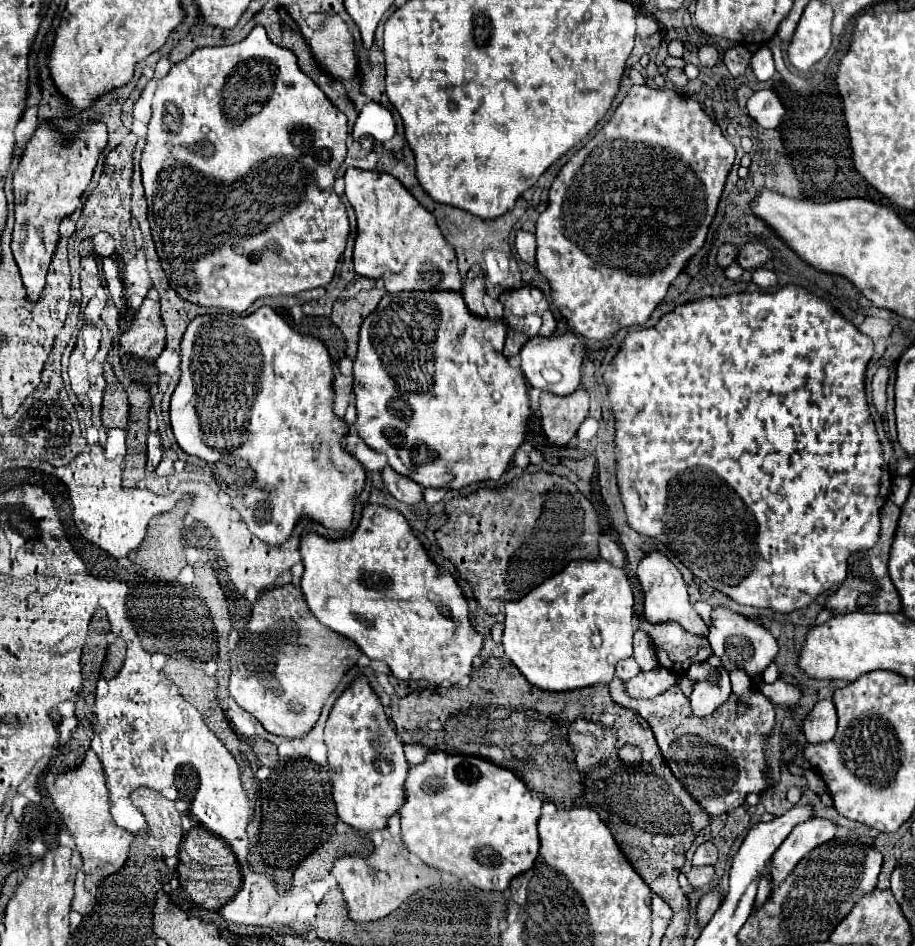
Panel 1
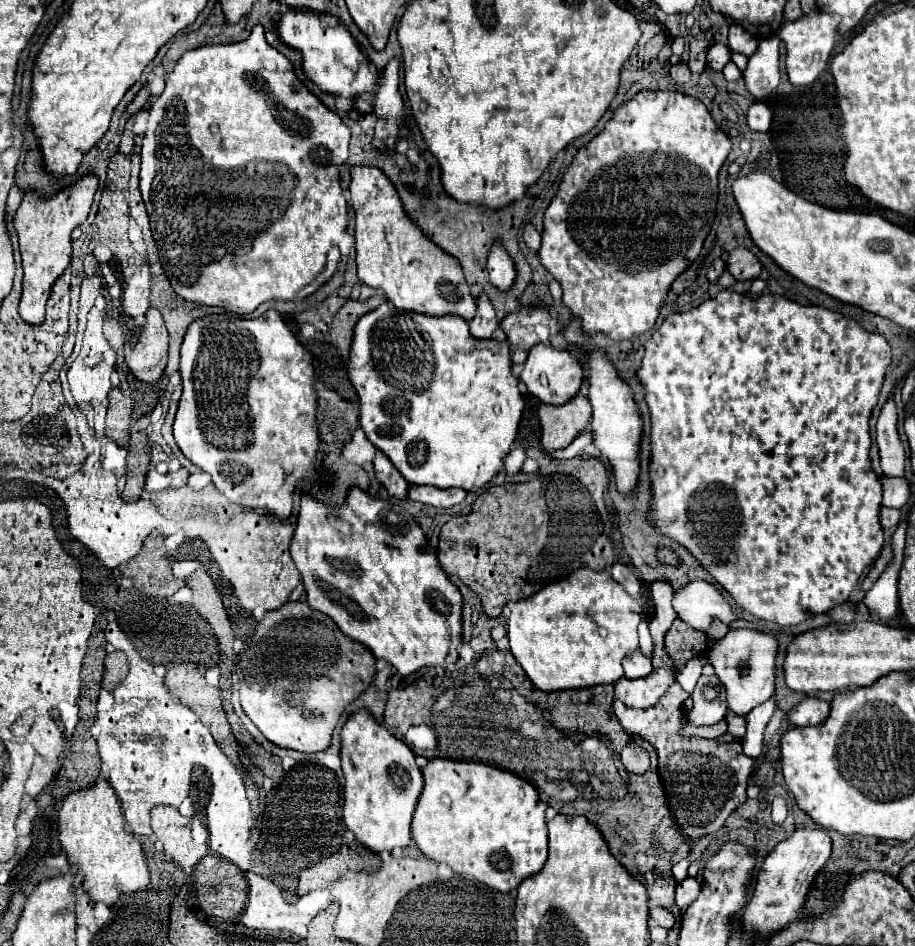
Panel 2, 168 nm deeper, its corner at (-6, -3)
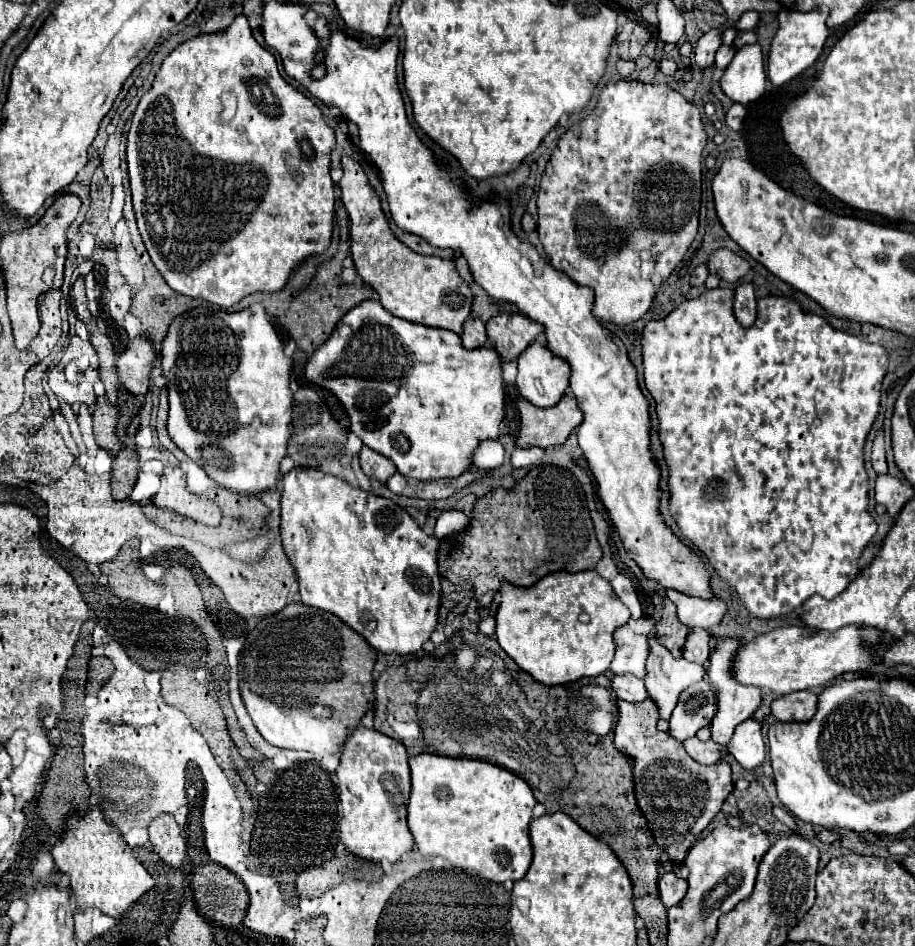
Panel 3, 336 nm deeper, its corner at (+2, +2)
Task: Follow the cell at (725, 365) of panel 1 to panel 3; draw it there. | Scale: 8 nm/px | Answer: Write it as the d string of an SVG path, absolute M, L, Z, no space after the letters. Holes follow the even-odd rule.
M716 287L704 291L696 299L684 301L664 319L648 321L642 331L642 357L644 383L656 401L658 437L664 447L664 459L670 471L668 507L682 535L708 557L714 571L738 593L742 605L748 609L748 613L752 613L752 617L774 619L788 615L812 595L820 595L824 599L838 597L838 593L842 593L860 573L858 559L878 529L868 511L864 443L880 409L880 387L888 367L886 349L834 329L824 317L816 313L804 313L800 303L792 297L768 295L758 299L758 315L754 325L742 327L734 315L734 291L730 287Z

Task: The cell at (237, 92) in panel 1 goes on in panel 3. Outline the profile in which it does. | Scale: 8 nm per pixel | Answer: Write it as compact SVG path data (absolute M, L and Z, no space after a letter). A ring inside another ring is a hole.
M238 15L226 31L198 35L194 39L180 43L162 61L162 67L152 87L140 99L130 131L128 131L128 147L126 147L132 203L136 211L138 229L148 249L148 255L152 257L152 263L156 265L160 275L166 279L166 283L182 295L200 297L224 309L230 309L232 305L240 303L246 295L252 295L258 291L270 291L270 293L280 291L288 283L292 271L298 265L302 265L310 255L324 253L330 245L332 227L334 227L334 201L336 201L334 191L332 191L334 183L330 179L330 151L334 143L336 143L334 129L326 125L322 111L304 93L300 93L298 89L294 89L290 83L282 79L274 55L254 39L248 19L244 15ZM224 93L236 95L236 113L230 119L230 123L220 121Z

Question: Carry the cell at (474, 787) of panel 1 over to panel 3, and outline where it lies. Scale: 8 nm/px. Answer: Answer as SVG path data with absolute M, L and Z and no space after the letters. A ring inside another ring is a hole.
M422 753L410 757L412 791L408 827L422 855L440 855L458 869L468 869L488 881L518 881L534 857L530 821L534 795L528 783L504 767L480 761Z

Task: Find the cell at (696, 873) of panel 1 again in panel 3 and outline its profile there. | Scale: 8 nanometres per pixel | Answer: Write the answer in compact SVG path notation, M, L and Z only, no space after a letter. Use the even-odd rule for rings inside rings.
M662 873L658 879L658 891L660 891L662 903L666 907L672 907L672 905L678 905L678 901L686 895L688 883L676 877L676 873Z

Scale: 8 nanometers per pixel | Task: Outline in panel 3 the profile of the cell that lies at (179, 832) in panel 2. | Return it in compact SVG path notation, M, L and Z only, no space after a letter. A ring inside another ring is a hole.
M160 813L160 817L156 817L150 827L150 843L152 849L158 851L158 859L164 859L164 863L172 865L172 867L180 867L186 859L186 841L180 835L180 827L178 823L172 819L170 813Z

